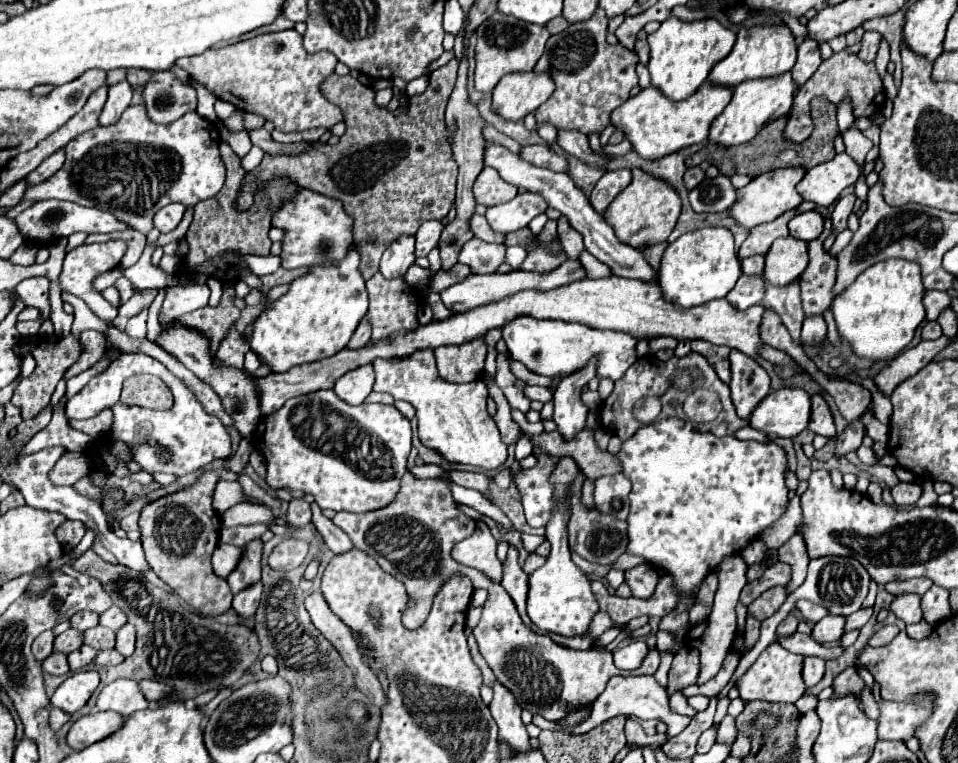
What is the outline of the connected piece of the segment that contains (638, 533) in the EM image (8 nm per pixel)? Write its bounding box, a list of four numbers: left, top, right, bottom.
[616,418,788,612]

